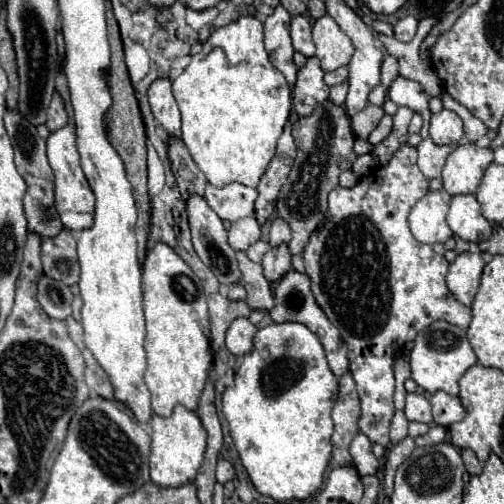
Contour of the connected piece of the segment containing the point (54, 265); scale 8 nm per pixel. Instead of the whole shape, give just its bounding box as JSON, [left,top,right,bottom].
[41,230,79,286]

